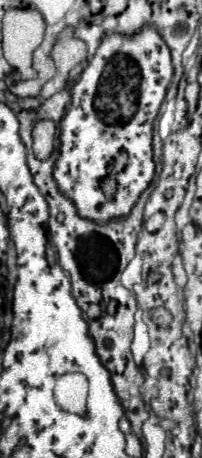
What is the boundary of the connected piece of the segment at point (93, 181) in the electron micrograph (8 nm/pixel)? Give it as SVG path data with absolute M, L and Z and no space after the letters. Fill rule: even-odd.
M144 25L134 35L106 33L94 57L74 81L70 89L72 101L66 105L66 113L58 123L60 147L52 177L60 193L76 205L80 217L96 223L122 219L152 183L152 125L173 73L168 45L164 45L154 25ZM120 149L128 149L130 161L118 175L116 199L106 201L102 179L108 177L112 159L118 157Z

